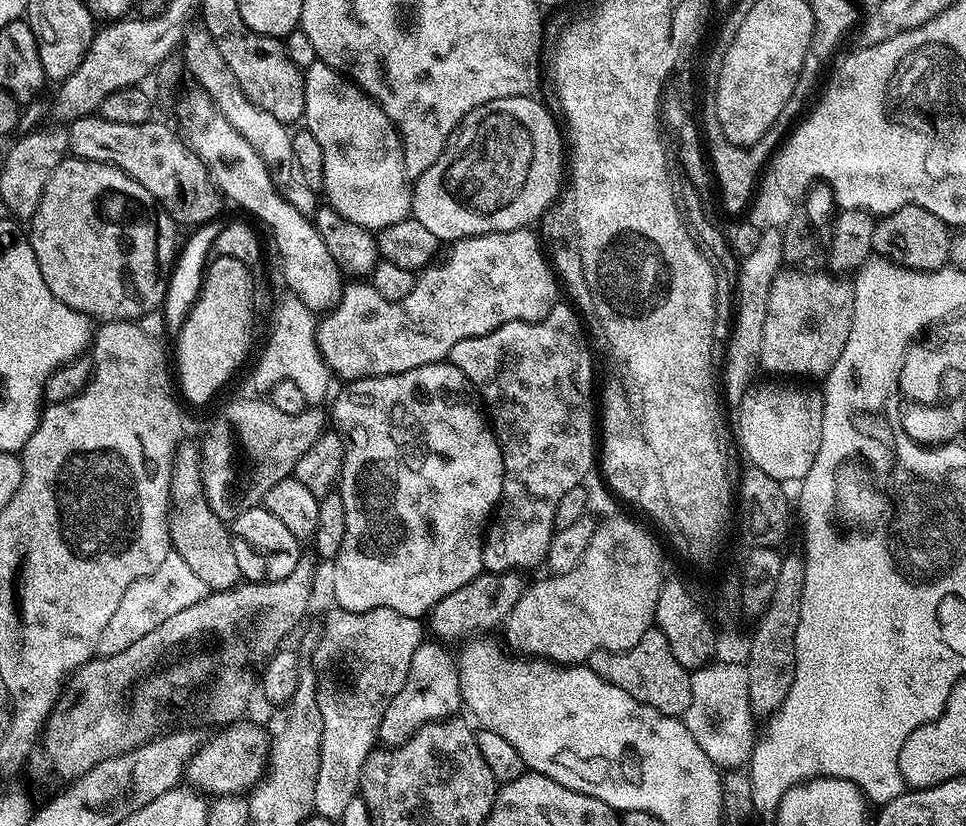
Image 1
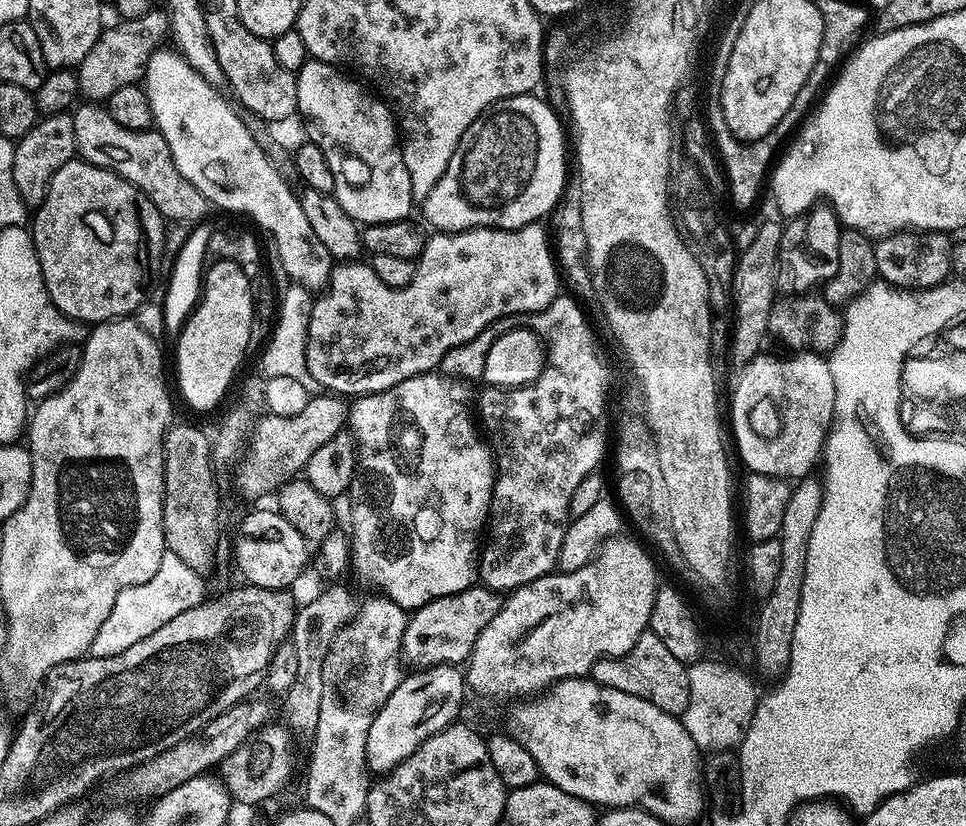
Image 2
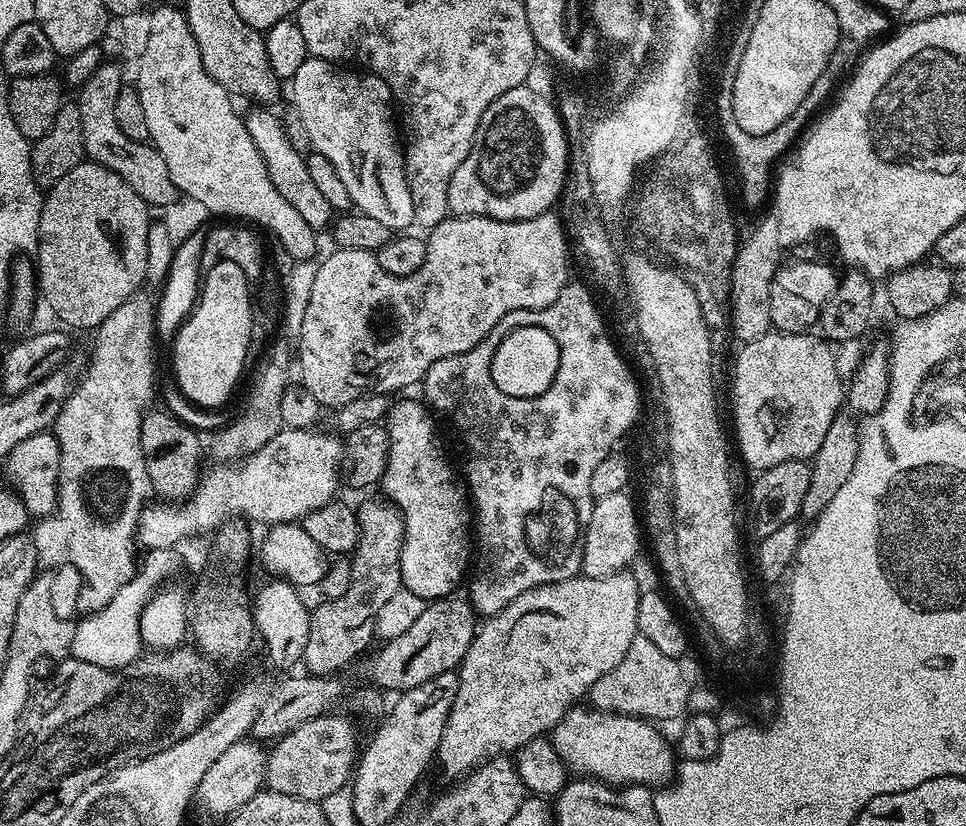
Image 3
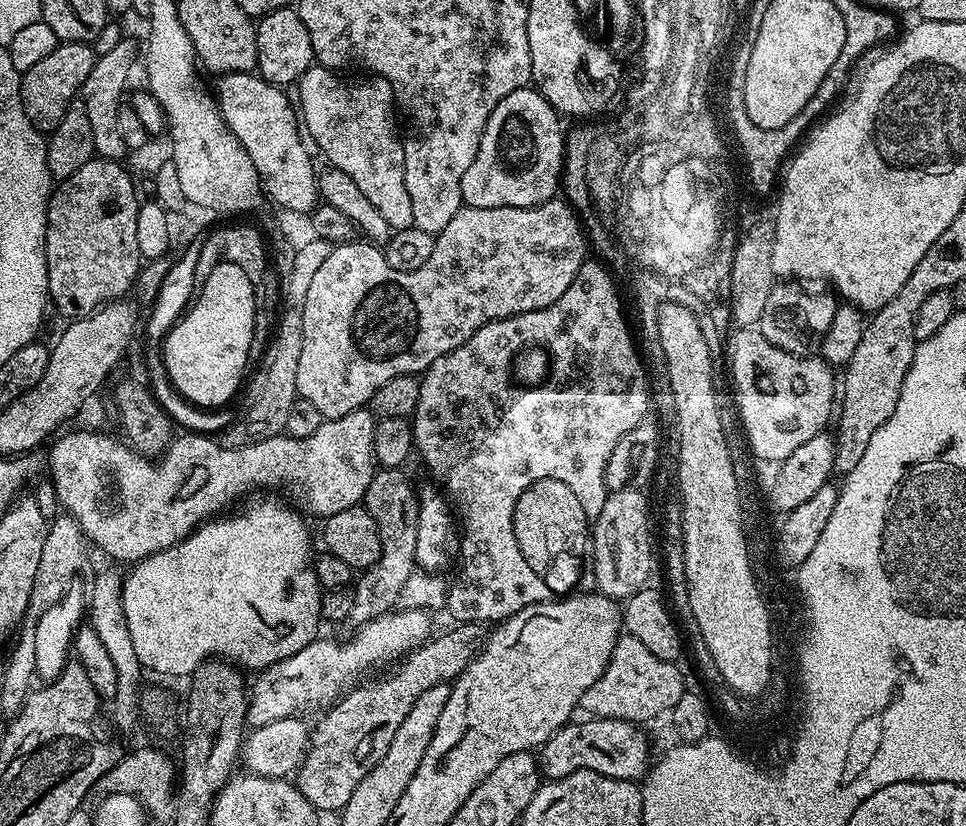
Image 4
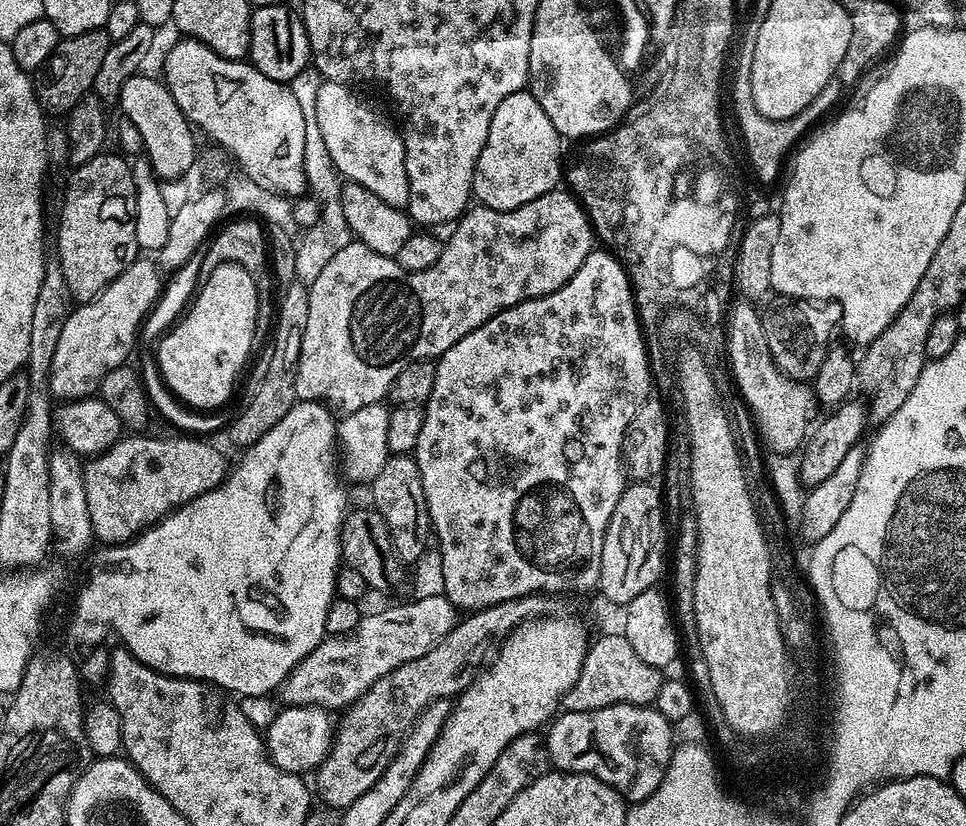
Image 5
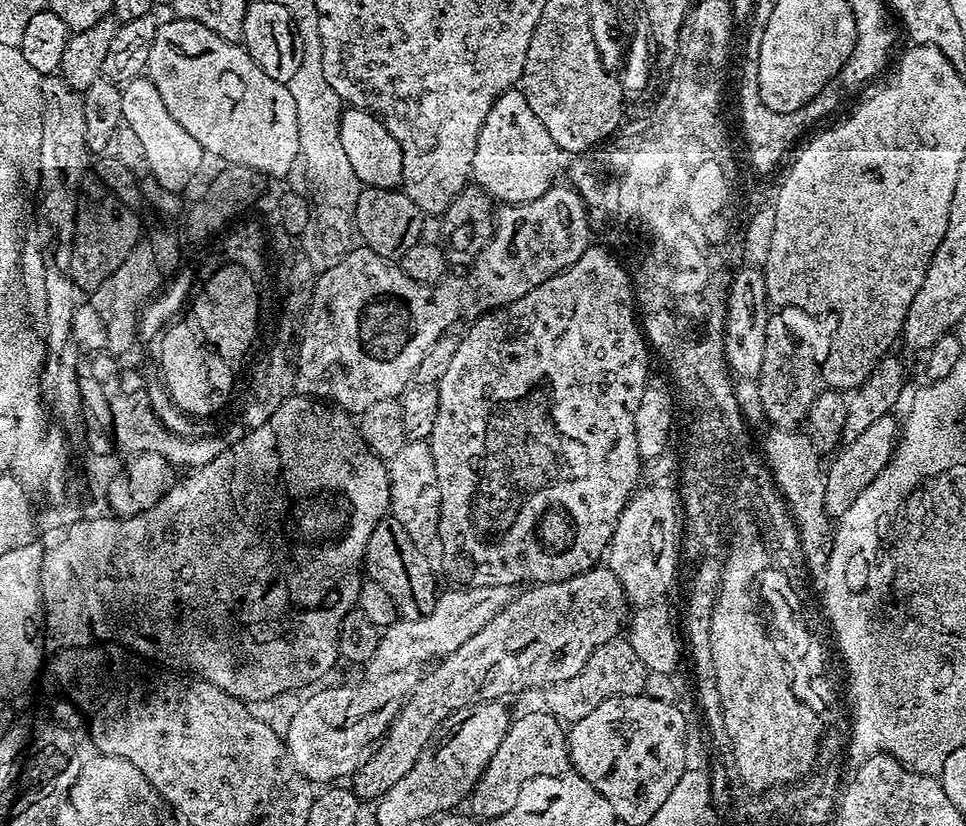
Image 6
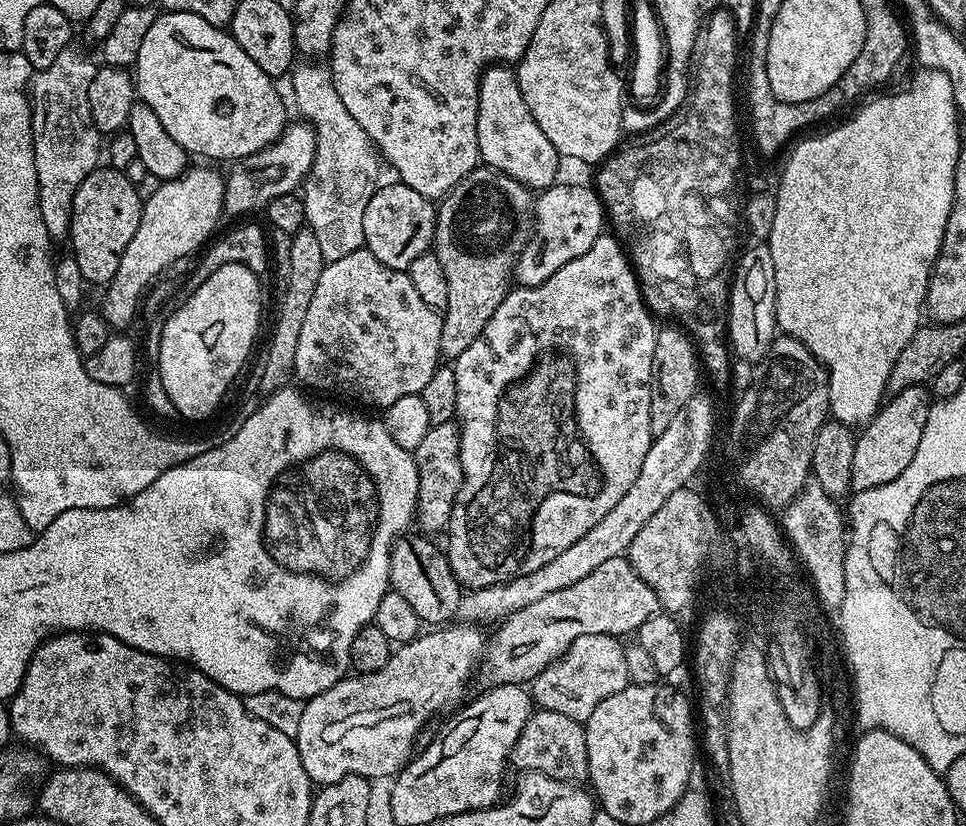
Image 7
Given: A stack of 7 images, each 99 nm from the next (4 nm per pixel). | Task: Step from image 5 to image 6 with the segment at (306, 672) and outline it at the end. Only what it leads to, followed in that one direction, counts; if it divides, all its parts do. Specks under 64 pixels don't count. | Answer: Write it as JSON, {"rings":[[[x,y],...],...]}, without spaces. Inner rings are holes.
{"rings":[[[452,586],[447,590],[449,592],[441,591],[437,595],[436,605],[422,618],[398,618],[379,633],[370,661],[377,673],[401,674],[400,672],[415,664],[427,665],[448,656],[458,646],[462,646],[466,638],[482,630],[482,626],[486,626],[486,622],[490,622],[490,618],[494,618],[498,610],[505,608],[514,595],[513,586]]]}

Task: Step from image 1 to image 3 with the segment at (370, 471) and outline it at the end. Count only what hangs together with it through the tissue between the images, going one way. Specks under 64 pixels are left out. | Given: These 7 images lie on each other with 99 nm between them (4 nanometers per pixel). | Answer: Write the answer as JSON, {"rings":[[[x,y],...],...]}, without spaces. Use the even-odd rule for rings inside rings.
{"rings":[[[400,400],[397,404],[395,401],[388,409],[388,461],[379,487],[384,488],[383,495],[400,509],[404,522],[401,585],[418,598],[431,602],[453,595],[457,591],[456,580],[463,581],[469,571],[470,500],[465,485],[456,481],[456,472],[440,445],[433,413],[417,400]]]}

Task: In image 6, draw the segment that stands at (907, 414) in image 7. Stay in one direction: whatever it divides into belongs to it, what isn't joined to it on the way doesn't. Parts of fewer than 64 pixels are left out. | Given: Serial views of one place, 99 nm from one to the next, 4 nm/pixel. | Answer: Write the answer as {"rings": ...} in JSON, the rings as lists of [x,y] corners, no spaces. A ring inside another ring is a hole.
{"rings":[[[889,414],[878,418],[878,422],[873,422],[867,430],[858,434],[858,438],[847,441],[831,457],[832,465],[827,465],[824,478],[825,510],[829,517],[838,518],[846,514],[846,510],[854,506],[854,498],[858,498],[858,494],[866,490],[866,486],[870,486],[870,482],[874,482],[874,478],[878,478],[878,474],[882,474],[885,466],[892,461],[898,447],[898,437],[902,432],[901,425],[894,417],[895,415]]]}

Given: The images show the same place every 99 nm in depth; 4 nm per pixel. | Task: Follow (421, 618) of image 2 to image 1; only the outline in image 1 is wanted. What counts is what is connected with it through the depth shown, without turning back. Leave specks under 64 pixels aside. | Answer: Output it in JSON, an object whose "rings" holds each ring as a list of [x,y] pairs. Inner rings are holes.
{"rings":[[[484,572],[466,582],[466,586],[454,590],[454,594],[446,594],[446,598],[435,604],[430,613],[432,632],[436,635],[433,637],[437,641],[448,642],[446,640],[464,640],[467,636],[479,637],[488,634],[491,628],[499,629],[510,610],[514,610],[518,598],[522,598],[526,587],[524,578],[523,575],[510,572]]]}

